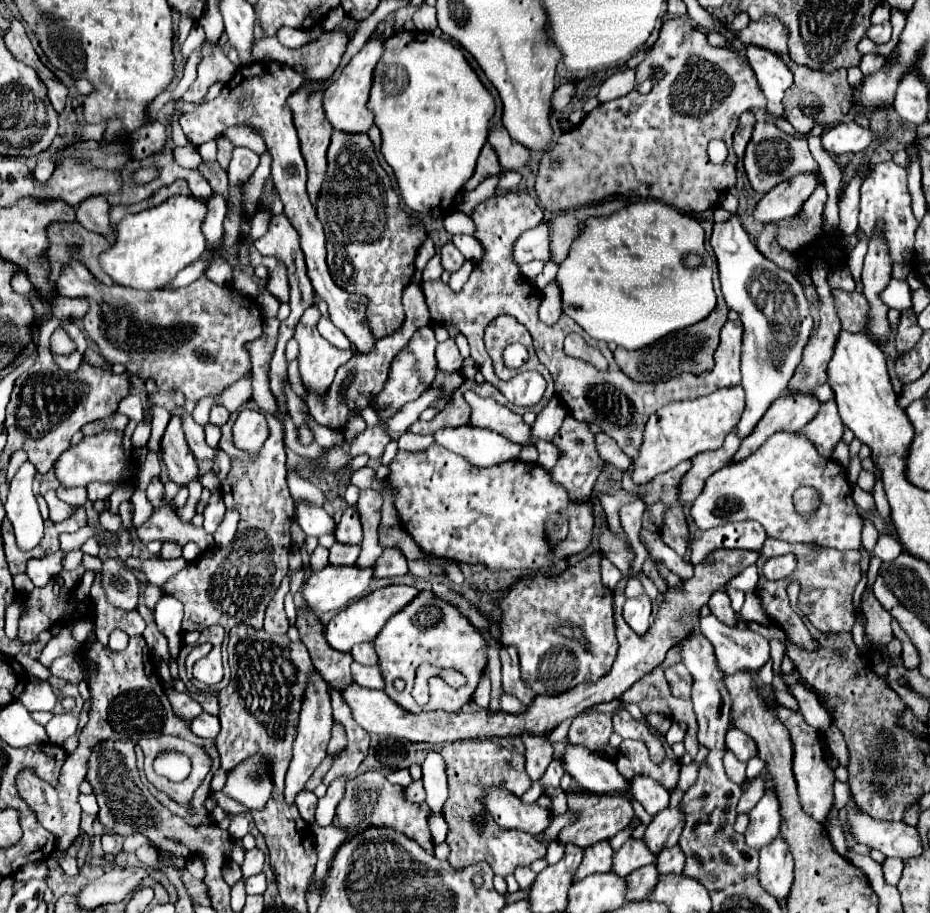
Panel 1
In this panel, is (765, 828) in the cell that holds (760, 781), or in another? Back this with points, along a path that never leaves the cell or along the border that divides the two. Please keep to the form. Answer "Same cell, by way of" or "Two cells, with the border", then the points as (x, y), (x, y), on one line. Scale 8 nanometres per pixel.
Two cells, with the border (749, 814), (749, 812), (754, 808), (754, 805), (756, 805), (756, 803), (762, 798), (764, 791), (768, 787)

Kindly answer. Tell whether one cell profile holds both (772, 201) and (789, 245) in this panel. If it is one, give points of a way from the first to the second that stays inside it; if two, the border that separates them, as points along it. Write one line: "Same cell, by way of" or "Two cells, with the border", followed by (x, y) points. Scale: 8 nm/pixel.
Two cells, with the border (771, 225), (773, 222), (797, 215), (802, 210), (804, 203), (812, 196), (812, 193), (815, 193), (821, 184), (824, 184)

